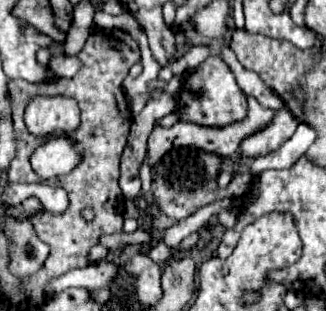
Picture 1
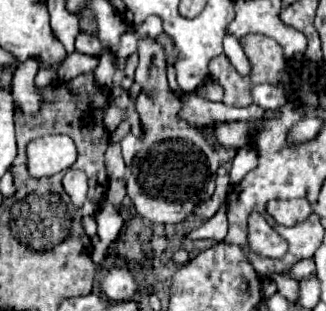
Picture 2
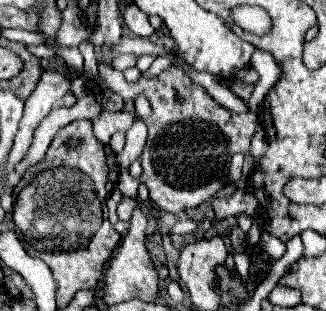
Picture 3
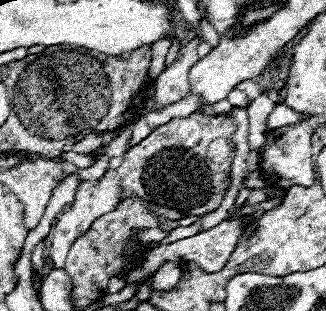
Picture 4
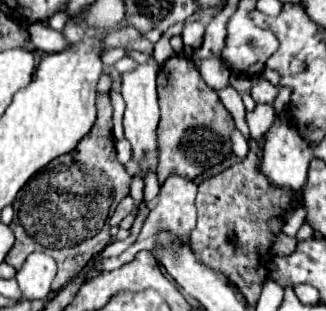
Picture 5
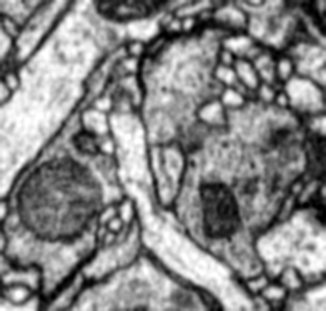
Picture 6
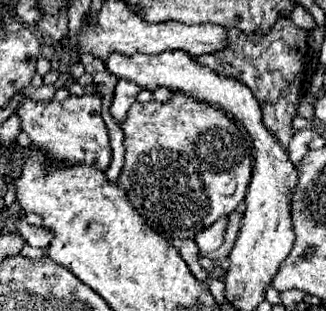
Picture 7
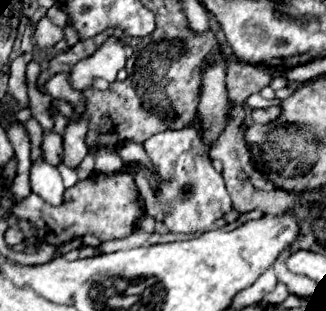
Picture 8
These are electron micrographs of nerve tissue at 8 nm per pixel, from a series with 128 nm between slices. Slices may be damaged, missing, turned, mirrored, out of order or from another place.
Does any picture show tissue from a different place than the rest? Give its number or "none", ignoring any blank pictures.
7

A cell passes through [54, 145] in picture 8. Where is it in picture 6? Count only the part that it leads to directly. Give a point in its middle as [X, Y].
[245, 71]

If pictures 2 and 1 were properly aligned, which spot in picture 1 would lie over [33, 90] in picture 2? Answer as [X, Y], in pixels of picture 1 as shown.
[44, 94]

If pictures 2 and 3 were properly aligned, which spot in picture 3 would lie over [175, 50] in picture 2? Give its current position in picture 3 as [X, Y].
[186, 32]

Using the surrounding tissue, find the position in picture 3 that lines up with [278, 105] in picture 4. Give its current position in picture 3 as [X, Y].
[172, 34]

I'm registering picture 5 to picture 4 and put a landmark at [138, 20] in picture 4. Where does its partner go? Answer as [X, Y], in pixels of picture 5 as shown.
[60, 99]

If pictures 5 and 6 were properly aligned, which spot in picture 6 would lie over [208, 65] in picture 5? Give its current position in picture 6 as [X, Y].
[196, 49]

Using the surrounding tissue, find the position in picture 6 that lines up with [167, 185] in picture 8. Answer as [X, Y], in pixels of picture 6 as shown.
[146, 112]

